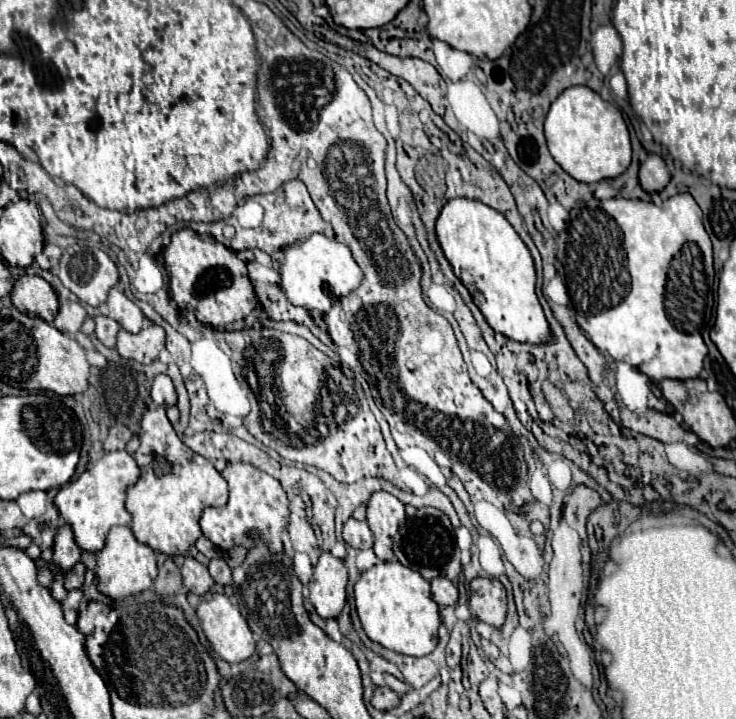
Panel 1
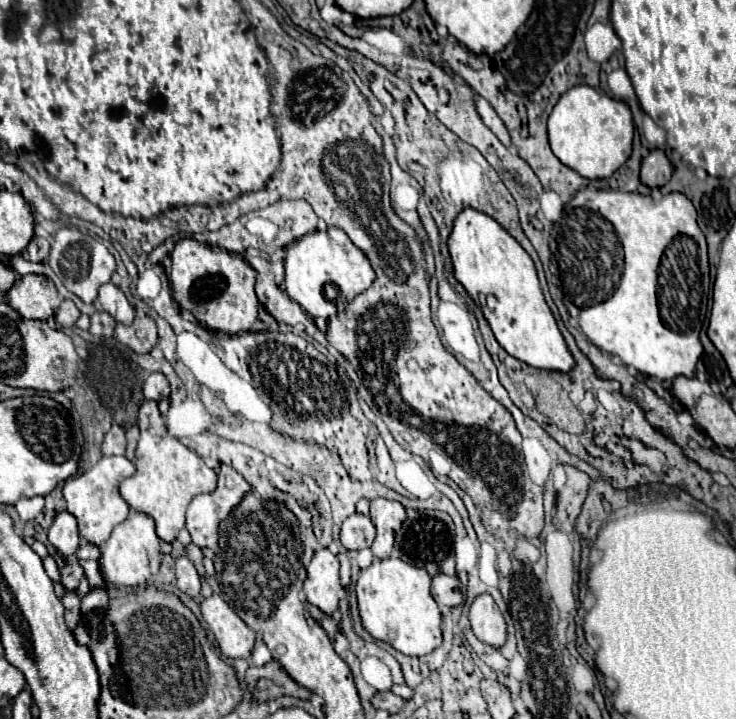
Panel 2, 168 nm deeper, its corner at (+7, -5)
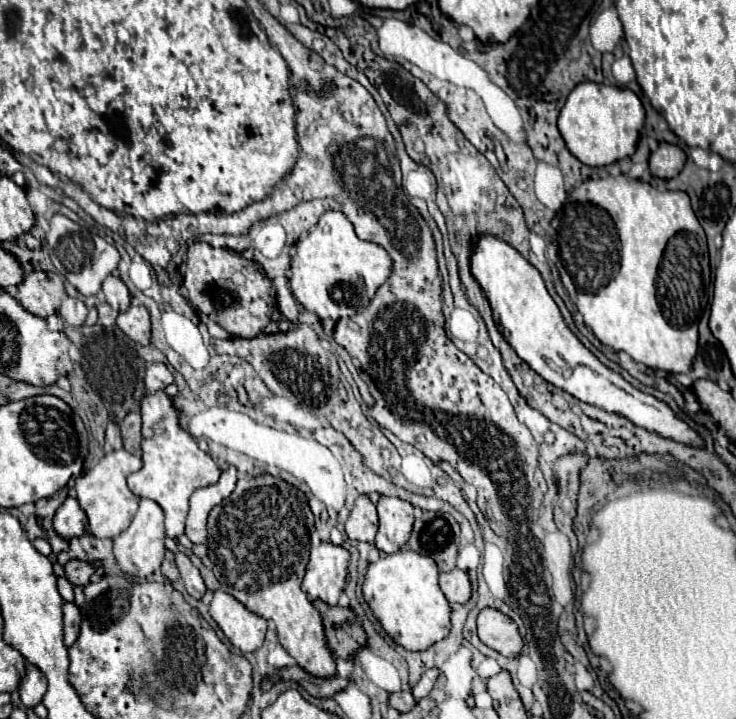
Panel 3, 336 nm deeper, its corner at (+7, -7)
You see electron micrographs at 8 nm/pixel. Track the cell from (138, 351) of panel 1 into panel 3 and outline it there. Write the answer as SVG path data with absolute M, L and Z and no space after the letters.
M131 304L127 312L121 312L117 316L117 326L135 342L139 344L149 344L151 342L151 322L149 322L149 312L145 306Z

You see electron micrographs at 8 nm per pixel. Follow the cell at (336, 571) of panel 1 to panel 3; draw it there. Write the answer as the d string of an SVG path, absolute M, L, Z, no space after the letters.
M331 542L311 546L311 558L307 562L303 590L311 598L319 598L335 606L339 594L345 588L347 566L349 566L349 552L343 546L335 546Z

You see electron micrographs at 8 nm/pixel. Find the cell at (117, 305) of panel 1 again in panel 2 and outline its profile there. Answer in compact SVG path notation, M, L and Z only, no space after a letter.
M111 282L103 284L99 288L99 302L101 302L103 310L107 314L111 314L117 322L121 322L121 324L133 324L133 318L135 318L133 306L127 302L125 294L117 286L113 286Z

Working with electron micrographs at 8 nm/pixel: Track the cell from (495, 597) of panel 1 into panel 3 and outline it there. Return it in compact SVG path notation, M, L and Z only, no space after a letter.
M483 608L477 618L477 630L481 642L497 650L503 656L517 658L523 648L523 638L517 624L495 608Z

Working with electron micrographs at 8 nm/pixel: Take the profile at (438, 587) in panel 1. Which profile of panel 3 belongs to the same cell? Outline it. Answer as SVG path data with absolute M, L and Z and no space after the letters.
M455 568L451 572L441 572L439 576L439 586L445 594L445 598L453 604L453 602L461 602L465 604L471 598L471 582L469 582L469 574Z

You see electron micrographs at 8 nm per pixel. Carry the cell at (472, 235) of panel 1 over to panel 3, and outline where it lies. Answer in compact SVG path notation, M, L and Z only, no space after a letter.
M481 236L473 246L471 272L489 298L501 334L509 340L519 358L523 358L547 382L569 392L581 402L621 414L635 426L641 426L663 438L671 438L695 448L705 446L703 436L683 422L665 402L631 386L621 374L601 364L599 358L579 342L579 338L567 328L559 306L549 296L539 270L531 266L513 246L493 236Z

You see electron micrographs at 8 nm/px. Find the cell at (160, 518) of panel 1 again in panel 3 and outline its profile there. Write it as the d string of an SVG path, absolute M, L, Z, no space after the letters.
M163 390L145 394L141 400L143 418L143 468L127 478L129 488L139 498L155 500L165 512L165 530L169 538L179 538L185 530L185 518L189 510L189 496L203 486L211 486L219 480L219 466L211 454L203 452L193 436L181 428L179 410Z

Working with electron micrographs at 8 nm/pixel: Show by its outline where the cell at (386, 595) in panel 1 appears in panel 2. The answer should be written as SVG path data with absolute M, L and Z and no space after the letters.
M375 558L373 564L361 572L355 592L363 628L385 644L407 656L431 654L441 644L441 612L431 592L431 578L425 570L405 564L399 558Z

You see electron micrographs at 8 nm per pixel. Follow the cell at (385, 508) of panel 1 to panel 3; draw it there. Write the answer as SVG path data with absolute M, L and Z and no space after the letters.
M381 496L377 502L377 512L379 532L375 538L375 546L385 554L393 554L401 550L401 546L405 546L407 538L411 536L411 526L415 522L413 504L401 498Z

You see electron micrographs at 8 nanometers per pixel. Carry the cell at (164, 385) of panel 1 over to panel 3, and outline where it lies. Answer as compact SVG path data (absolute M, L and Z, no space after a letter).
M157 362L157 364L151 364L147 368L147 374L145 374L145 388L147 388L147 392L165 390L171 382L173 382L173 374L169 372L169 368L165 364Z

